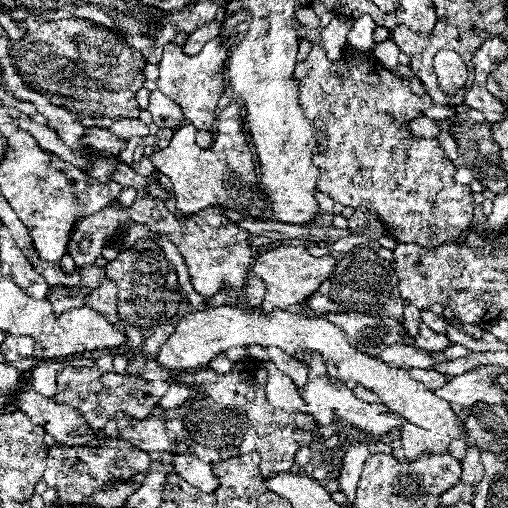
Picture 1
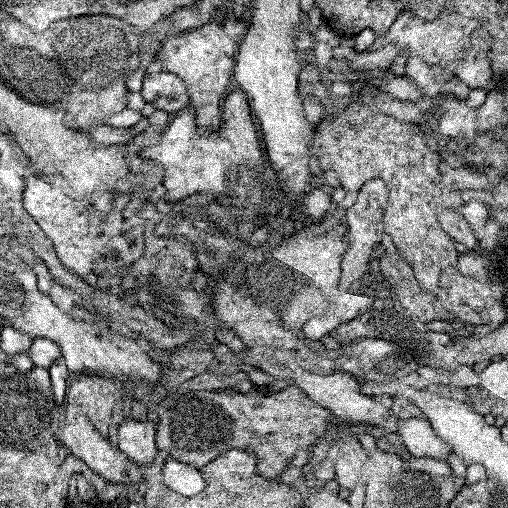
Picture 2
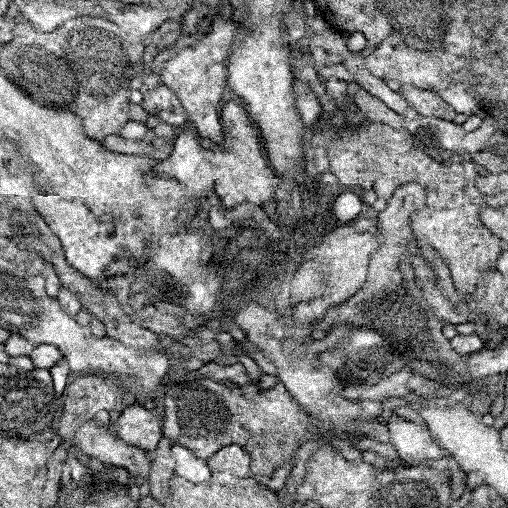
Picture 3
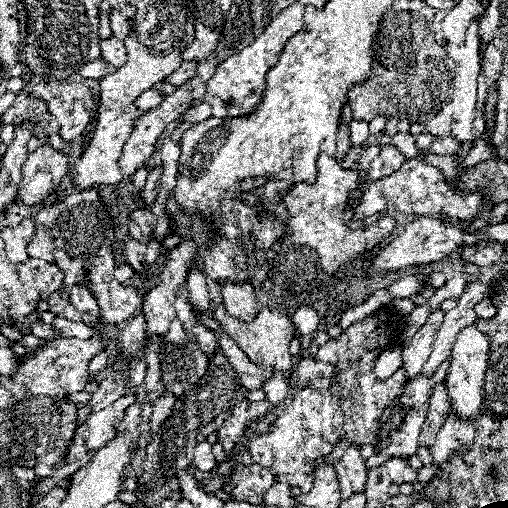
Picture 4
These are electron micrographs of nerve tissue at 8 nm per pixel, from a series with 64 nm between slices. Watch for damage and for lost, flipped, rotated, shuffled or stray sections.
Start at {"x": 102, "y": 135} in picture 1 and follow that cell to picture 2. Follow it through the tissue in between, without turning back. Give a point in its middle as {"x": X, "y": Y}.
{"x": 103, "y": 135}

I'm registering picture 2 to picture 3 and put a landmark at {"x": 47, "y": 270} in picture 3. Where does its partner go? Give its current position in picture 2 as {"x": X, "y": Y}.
{"x": 38, "y": 266}

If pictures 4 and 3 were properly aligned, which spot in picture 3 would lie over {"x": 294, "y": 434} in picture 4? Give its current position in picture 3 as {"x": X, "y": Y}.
{"x": 452, "y": 241}

